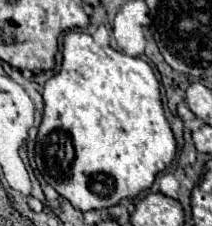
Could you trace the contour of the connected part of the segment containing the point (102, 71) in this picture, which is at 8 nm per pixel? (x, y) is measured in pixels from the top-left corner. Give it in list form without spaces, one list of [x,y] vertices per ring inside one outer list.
[[[68,32],[64,36],[64,50],[62,50],[62,70],[52,76],[46,84],[44,84],[44,118],[42,118],[42,124],[38,128],[38,140],[36,140],[36,164],[38,164],[38,170],[42,172],[44,180],[58,192],[62,194],[64,198],[68,198],[72,202],[72,206],[76,206],[78,210],[98,210],[98,208],[110,208],[110,206],[116,206],[120,200],[124,198],[136,198],[140,192],[144,190],[150,190],[150,186],[154,184],[156,176],[170,168],[172,166],[172,160],[174,160],[174,154],[176,154],[176,140],[174,140],[174,134],[170,130],[170,124],[164,116],[164,108],[162,108],[162,96],[160,96],[160,84],[154,76],[154,70],[148,62],[144,62],[142,58],[132,58],[132,56],[126,56],[124,52],[118,52],[110,46],[96,46],[92,42],[92,36],[86,34],[86,32]]]

